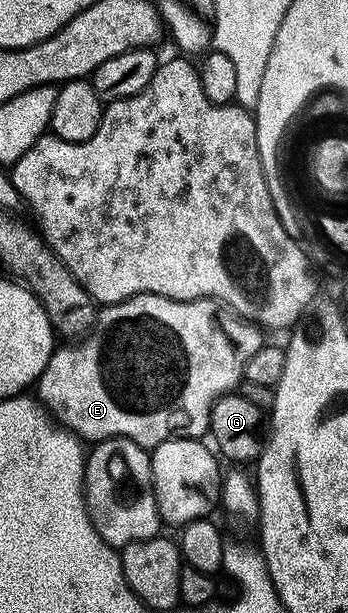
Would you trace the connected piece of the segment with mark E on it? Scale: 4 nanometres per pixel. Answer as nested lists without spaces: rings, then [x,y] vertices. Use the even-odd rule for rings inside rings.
[[[137,294],[120,304],[101,307],[97,311],[94,325],[85,337],[81,340],[71,341],[69,344],[62,344],[66,346],[59,345],[55,349],[36,383],[36,391],[38,390],[36,398],[59,426],[65,426],[67,430],[77,434],[79,438],[90,444],[103,442],[106,438],[127,438],[141,446],[153,448],[170,438],[201,439],[210,429],[210,413],[214,405],[226,394],[239,389],[238,381],[240,383],[243,381],[248,360],[252,360],[252,356],[256,356],[256,352],[264,345],[262,334],[263,331],[254,323],[238,317],[233,310],[226,309],[221,302],[215,302],[212,298],[197,298],[191,302],[177,302],[171,298],[156,296],[155,294]]]

